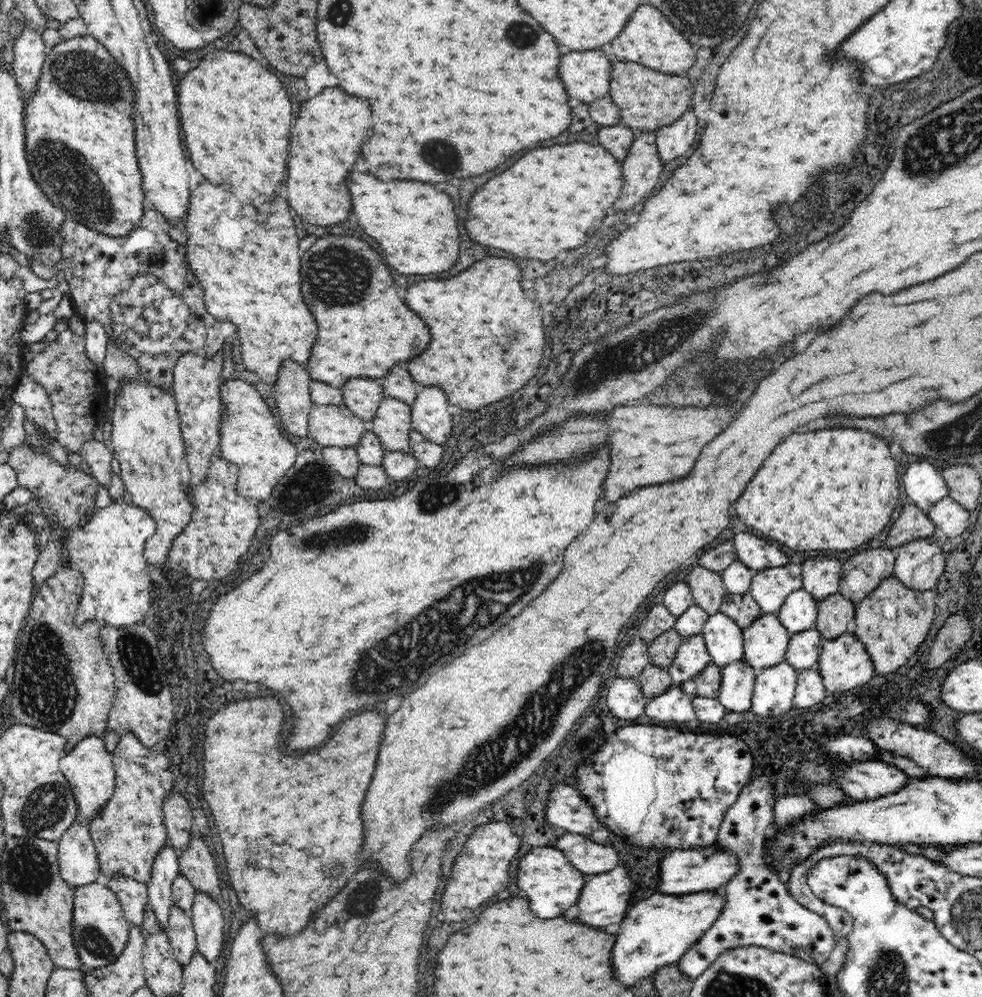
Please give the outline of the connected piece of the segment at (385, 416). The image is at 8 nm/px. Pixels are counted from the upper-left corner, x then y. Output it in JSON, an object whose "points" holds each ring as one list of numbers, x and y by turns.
{"points":[[385,397,380,400,372,419,372,432,380,439,385,451,410,453,410,432,413,429,409,404]]}

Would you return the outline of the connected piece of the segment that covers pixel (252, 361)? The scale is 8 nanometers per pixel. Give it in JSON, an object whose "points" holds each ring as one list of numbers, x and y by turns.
{"points":[[208,179,190,192,189,197,190,212,186,214,188,248,184,266,188,267,194,282,200,283,201,298,204,298,208,314,236,325,247,373,268,387,274,386,284,361,294,360,302,367,308,365,308,356,316,340,316,320,300,292,300,250,294,222,290,220,288,228,272,228,276,224,270,224,252,204,242,204,228,185,212,184]]}

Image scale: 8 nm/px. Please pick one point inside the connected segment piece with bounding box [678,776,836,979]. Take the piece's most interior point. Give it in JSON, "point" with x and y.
{"point":[759,909]}

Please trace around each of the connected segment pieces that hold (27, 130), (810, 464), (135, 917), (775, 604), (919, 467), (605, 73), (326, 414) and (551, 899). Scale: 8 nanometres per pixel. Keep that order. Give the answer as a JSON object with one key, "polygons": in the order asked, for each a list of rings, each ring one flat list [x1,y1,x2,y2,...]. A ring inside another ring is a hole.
{"polygons":[[[77,36,70,40,63,40,54,48,48,48,44,66,40,70,40,78,36,84,36,92,25,103,24,121,24,148,28,160,30,173,34,181,38,183,44,195,54,203,68,218,78,221,80,224,105,234,106,236,126,236,134,227,139,226,142,218,142,210,146,202,142,179,140,178,140,167,137,164,136,141,134,141,134,122,132,120,132,83,128,81,128,75,124,67,108,54,108,49,101,45,94,36]],[[838,428,792,434,776,446,772,456,768,456,752,482,746,486,744,494,736,500,734,508,747,527,778,540,792,550,844,552,874,540,890,524,892,512,898,504,898,494,898,468,888,446,870,432]],[[122,875,109,880,108,888,116,893,127,922,140,927,145,920,146,904,149,903,147,886]],[[788,563,754,572,749,593,764,613,777,613,786,596,800,588,803,588,801,565]],[[916,462,908,466,904,474,904,490,909,502,922,508,927,514,932,504,949,497,946,481,938,476,938,470,928,462]],[[602,50,570,52,560,60,560,78,570,98,589,103,609,94,612,62]],[[314,403,308,416,309,436,325,447,356,448,360,436,368,432,364,421,344,404,336,406]],[[554,847,534,848,530,850,518,864,517,886,524,890,528,896,528,904,532,912,538,918,556,918,562,916,564,910,576,904,576,898,580,896,580,888,589,876,584,875,580,870,572,868,562,852]]]}

